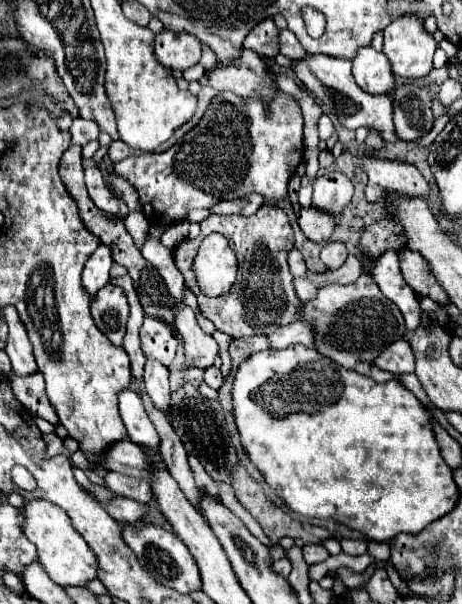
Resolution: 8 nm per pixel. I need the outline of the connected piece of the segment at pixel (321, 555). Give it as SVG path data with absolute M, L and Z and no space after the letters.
M312 544L312 546L304 546L302 548L302 554L304 554L304 560L308 566L312 564L318 564L318 562L324 562L330 554L328 550L322 546L322 544Z

